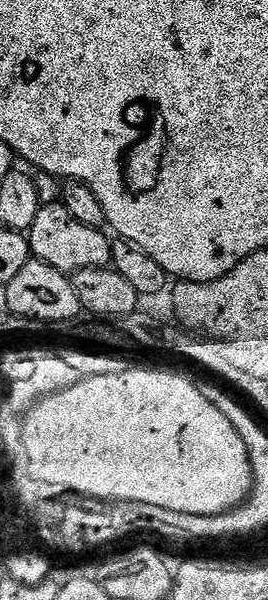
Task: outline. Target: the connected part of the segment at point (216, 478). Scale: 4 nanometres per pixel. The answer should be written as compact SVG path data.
M134 371L113 373L107 376L89 376L80 378L79 383L72 387L45 395L25 415L25 433L29 437L29 450L31 451L31 467L43 479L51 483L63 483L63 487L70 488L84 497L91 495L95 499L116 499L120 505L129 502L145 502L147 505L160 506L163 509L176 513L189 513L199 515L225 514L240 504L245 503L252 487L250 455L246 451L239 433L230 424L229 418L221 413L212 401L199 391L195 383L191 384L183 375L174 375L171 371Z

